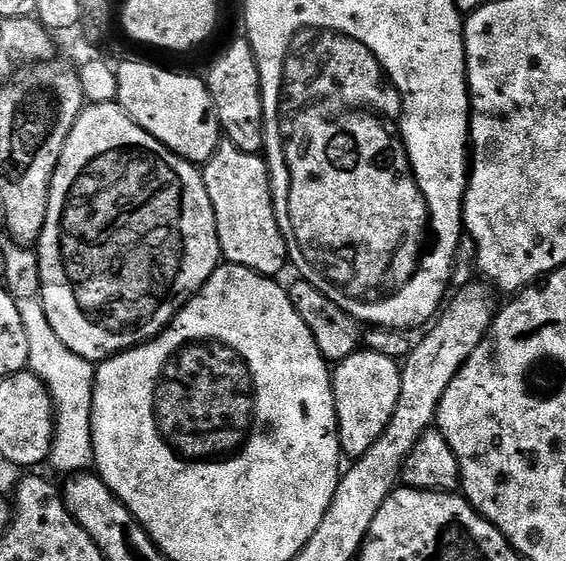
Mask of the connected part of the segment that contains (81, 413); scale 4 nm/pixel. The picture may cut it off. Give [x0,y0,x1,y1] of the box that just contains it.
[17,298,95,476]

